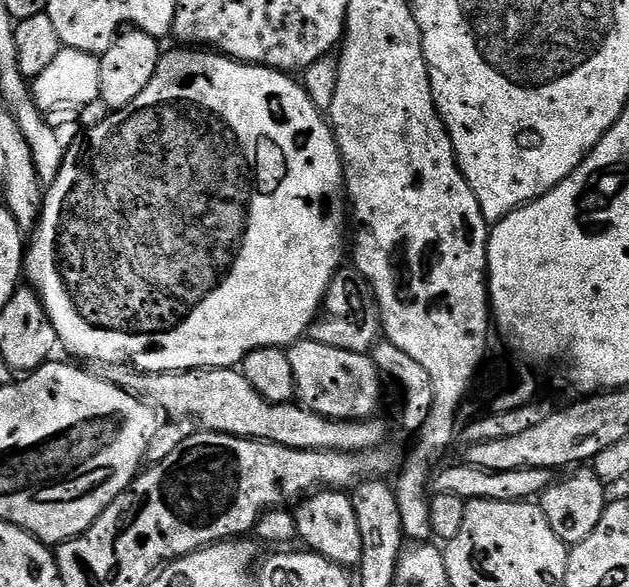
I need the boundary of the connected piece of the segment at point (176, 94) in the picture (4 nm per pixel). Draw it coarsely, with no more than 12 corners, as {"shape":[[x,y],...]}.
{"shape":[[164,52],[25,277],[141,373],[304,340],[349,209],[294,76]]}

